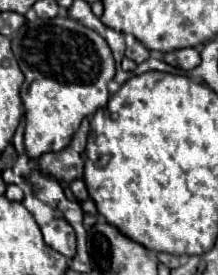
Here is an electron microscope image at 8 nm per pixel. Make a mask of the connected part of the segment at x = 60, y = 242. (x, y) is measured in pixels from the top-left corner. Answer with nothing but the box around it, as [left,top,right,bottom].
[42,219,76,259]

